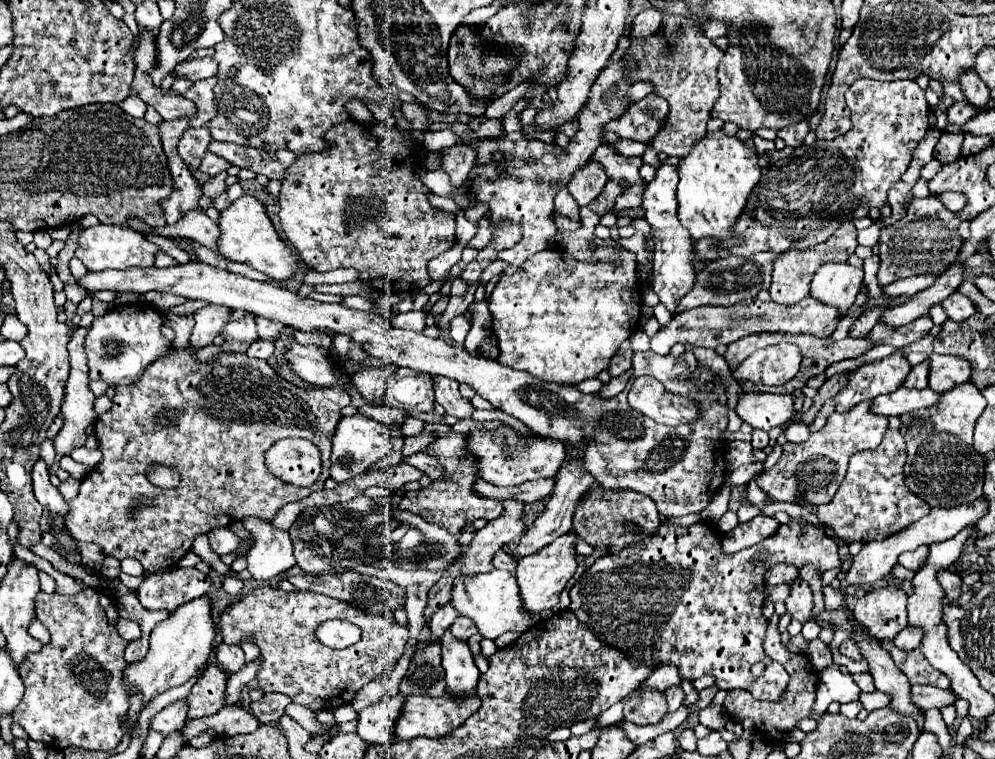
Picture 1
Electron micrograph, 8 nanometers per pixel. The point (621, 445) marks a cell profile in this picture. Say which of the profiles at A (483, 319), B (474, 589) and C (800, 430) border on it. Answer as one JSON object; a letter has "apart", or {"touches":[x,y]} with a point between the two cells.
{"A":{"touches":[467,349]},"B":"apart","C":"apart"}

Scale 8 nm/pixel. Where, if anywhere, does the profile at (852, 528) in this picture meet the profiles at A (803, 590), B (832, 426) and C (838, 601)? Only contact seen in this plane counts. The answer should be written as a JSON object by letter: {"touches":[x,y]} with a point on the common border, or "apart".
{"A":"apart","B":{"touches":[847,468]},"C":"apart"}

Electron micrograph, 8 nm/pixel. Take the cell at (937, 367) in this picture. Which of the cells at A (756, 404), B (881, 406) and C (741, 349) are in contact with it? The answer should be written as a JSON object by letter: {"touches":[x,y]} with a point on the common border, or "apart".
{"A":"apart","B":{"touches":[933,390]},"C":"apart"}

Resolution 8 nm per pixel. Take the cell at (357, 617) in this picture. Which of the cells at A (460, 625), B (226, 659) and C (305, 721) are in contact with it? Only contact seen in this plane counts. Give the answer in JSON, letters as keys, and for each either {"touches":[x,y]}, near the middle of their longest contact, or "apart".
{"A":"apart","B":{"touches":[230,643]},"C":{"touches":[304,706]}}

